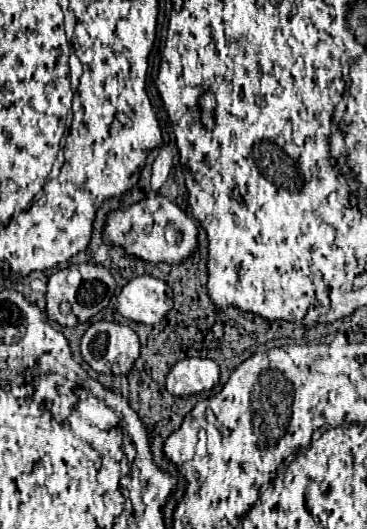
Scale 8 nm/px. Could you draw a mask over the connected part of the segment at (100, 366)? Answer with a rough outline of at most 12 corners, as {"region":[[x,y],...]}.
{"region":[[98,320],[80,352],[96,372],[128,374],[140,356],[132,328]]}

